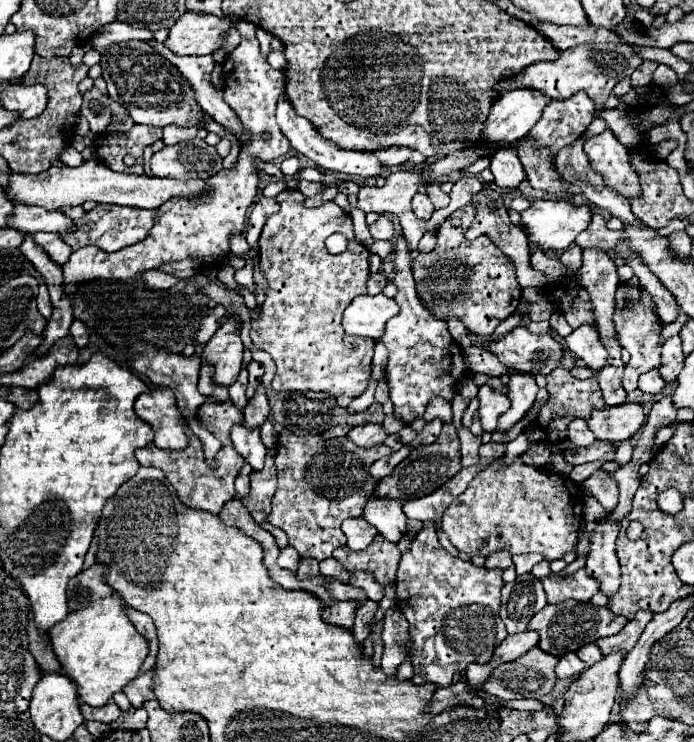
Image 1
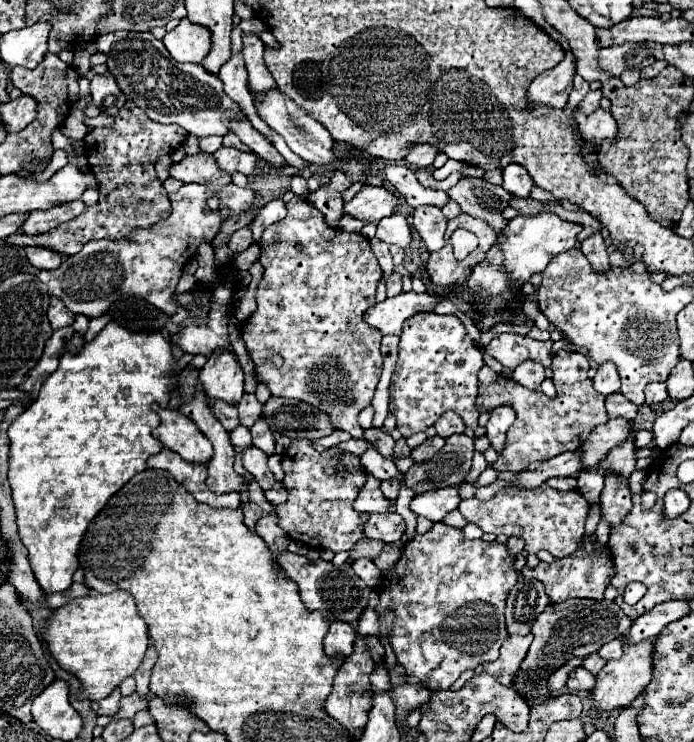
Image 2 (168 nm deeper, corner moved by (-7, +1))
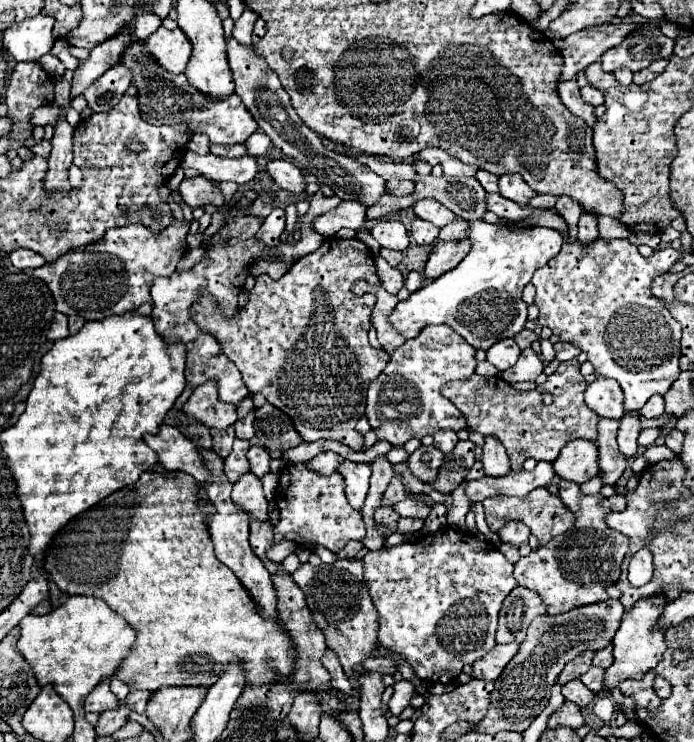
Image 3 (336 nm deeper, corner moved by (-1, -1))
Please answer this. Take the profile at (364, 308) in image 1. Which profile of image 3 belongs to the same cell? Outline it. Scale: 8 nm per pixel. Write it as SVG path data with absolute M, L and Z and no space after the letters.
M477 220L471 222L469 238L473 242L471 252L455 270L413 292L389 314L391 326L403 338L415 338L427 324L449 324L473 348L487 350L525 328L527 304L521 300L521 292L531 282L535 270L559 254L563 236L541 226L513 228Z

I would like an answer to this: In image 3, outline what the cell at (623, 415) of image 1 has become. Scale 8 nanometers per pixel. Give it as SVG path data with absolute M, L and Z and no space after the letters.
M579 438L569 442L559 458L553 462L555 474L561 476L563 480L571 480L575 484L583 484L589 478L597 476L599 472L599 454L597 454L597 446L591 440Z

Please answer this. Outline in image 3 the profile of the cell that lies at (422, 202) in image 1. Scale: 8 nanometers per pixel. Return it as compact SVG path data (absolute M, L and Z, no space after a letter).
M413 218L413 222L411 222L411 236L415 238L417 244L429 246L429 244L433 244L437 240L439 228L437 226L431 226L431 222L427 222L427 220Z

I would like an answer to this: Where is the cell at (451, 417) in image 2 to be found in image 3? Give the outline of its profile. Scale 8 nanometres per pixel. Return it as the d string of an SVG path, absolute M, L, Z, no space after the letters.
M437 430L437 434L433 436L435 438L435 448L439 448L443 454L451 452L451 448L455 448L457 444L457 432L453 430Z

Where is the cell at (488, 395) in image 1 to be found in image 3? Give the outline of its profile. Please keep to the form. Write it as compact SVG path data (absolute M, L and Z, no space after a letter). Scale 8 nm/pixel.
M485 436L481 462L485 466L487 476L503 476L511 470L509 468L509 456L507 456L503 444L499 442L499 438L495 438L495 436Z

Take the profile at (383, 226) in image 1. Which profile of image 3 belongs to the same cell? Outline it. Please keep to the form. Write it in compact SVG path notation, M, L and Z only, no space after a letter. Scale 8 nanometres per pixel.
M387 218L377 220L377 224L371 228L371 236L383 248L391 248L391 250L405 250L409 244L407 228L399 220L387 220Z

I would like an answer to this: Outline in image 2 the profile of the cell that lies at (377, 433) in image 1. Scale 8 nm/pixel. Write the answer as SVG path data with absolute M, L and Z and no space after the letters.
M351 438L351 440L347 440L347 442L341 442L341 444L339 444L339 448L341 448L343 452L355 454L355 456L361 456L369 446L371 446L371 444L369 444L367 440L355 440L355 438Z

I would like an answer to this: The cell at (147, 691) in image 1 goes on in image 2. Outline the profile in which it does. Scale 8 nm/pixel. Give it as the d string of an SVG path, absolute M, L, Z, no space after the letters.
M131 694L131 696L125 696L119 704L119 712L109 718L109 720L123 720L123 718L133 718L135 712L139 710L145 710L147 708L147 700L141 700L137 694Z

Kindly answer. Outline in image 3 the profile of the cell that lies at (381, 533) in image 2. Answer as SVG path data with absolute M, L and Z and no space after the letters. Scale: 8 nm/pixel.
M401 518L397 522L397 532L403 534L403 532L417 532L423 528L423 520L407 520L407 518Z

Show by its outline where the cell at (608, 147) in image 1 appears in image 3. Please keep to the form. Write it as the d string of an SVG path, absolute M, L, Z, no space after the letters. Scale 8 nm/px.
M575 80L559 84L559 98L571 110L571 114L575 114L577 118L583 118L583 122L589 122L589 126L595 126L595 122L597 122L595 106L583 102Z

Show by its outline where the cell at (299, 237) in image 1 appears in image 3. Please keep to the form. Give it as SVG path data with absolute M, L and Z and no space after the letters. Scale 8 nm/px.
M327 238L315 252L293 262L289 272L279 280L273 280L267 274L257 276L247 304L235 316L225 320L211 296L203 296L199 302L195 302L191 306L191 316L201 330L213 334L221 342L227 358L231 358L231 362L235 362L239 368L249 394L259 392L269 404L289 414L305 442L329 438L343 442L355 452L361 452L365 442L355 424L363 416L367 388L385 370L389 354L373 348L367 340L375 296L353 294L351 286L357 280L367 280L369 284L379 282L371 250L357 238Z

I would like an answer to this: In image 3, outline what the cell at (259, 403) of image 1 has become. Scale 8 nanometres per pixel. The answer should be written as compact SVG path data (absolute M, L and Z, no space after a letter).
M251 446L247 450L247 458L249 458L249 464L251 464L251 472L255 476L263 478L263 474L269 472L269 460L271 460L271 456L261 446Z

